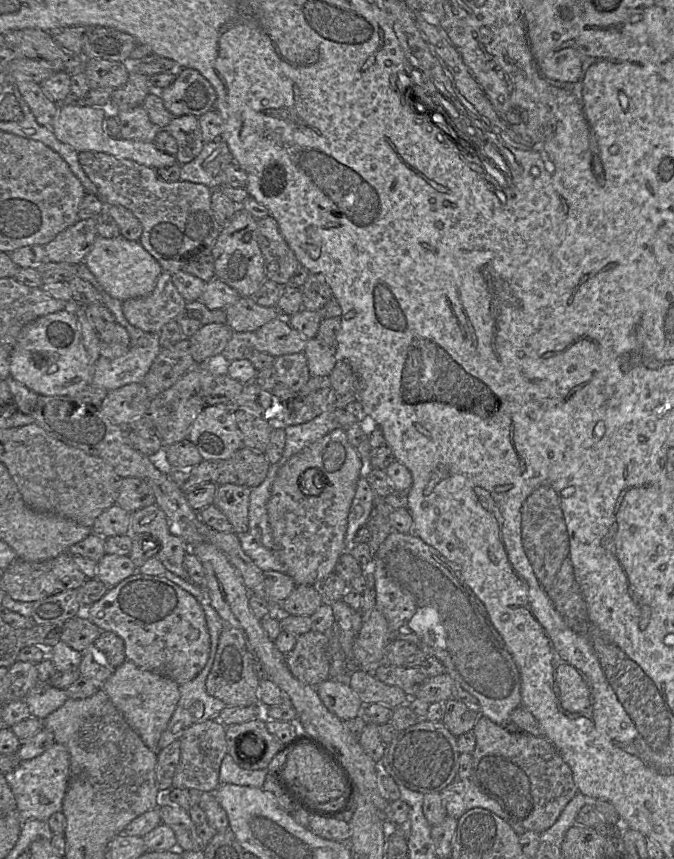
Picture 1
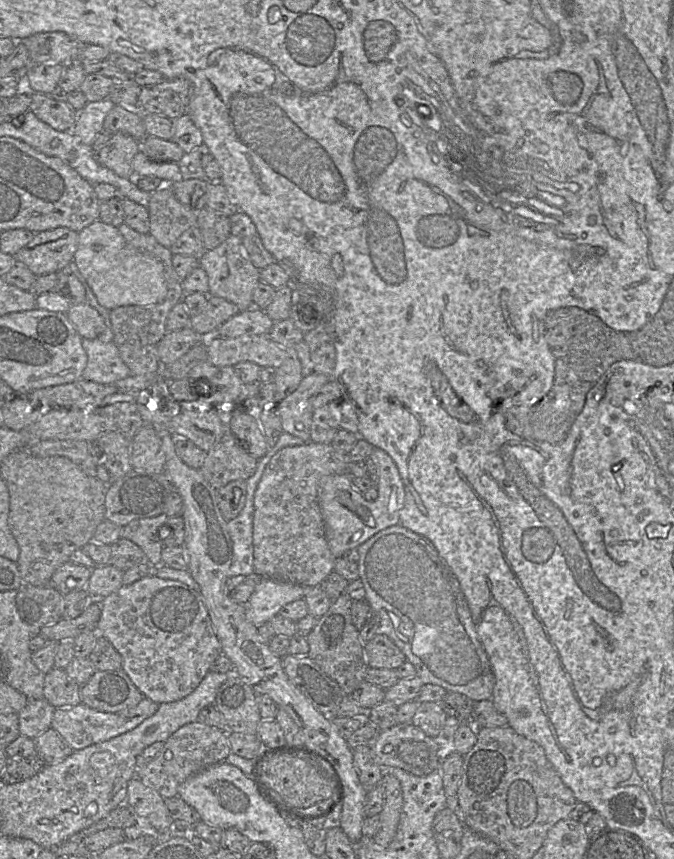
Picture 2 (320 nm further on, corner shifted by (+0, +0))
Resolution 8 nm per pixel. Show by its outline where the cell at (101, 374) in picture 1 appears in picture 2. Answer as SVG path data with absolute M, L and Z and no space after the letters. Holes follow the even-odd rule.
M87 283L82 285L86 293L86 302L103 317L105 330L95 339L82 339L83 348L87 353L87 364L81 378L102 384L115 383L130 376L131 371L120 357L114 343L110 322L111 310L99 304Z

